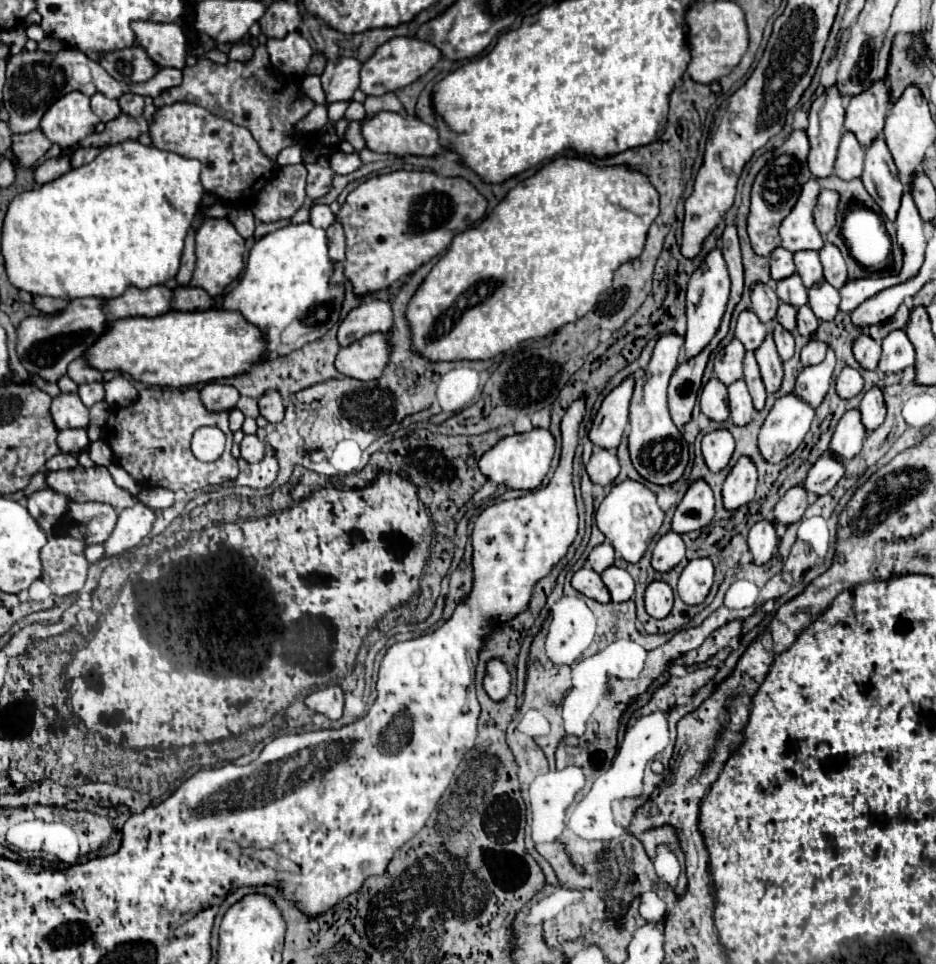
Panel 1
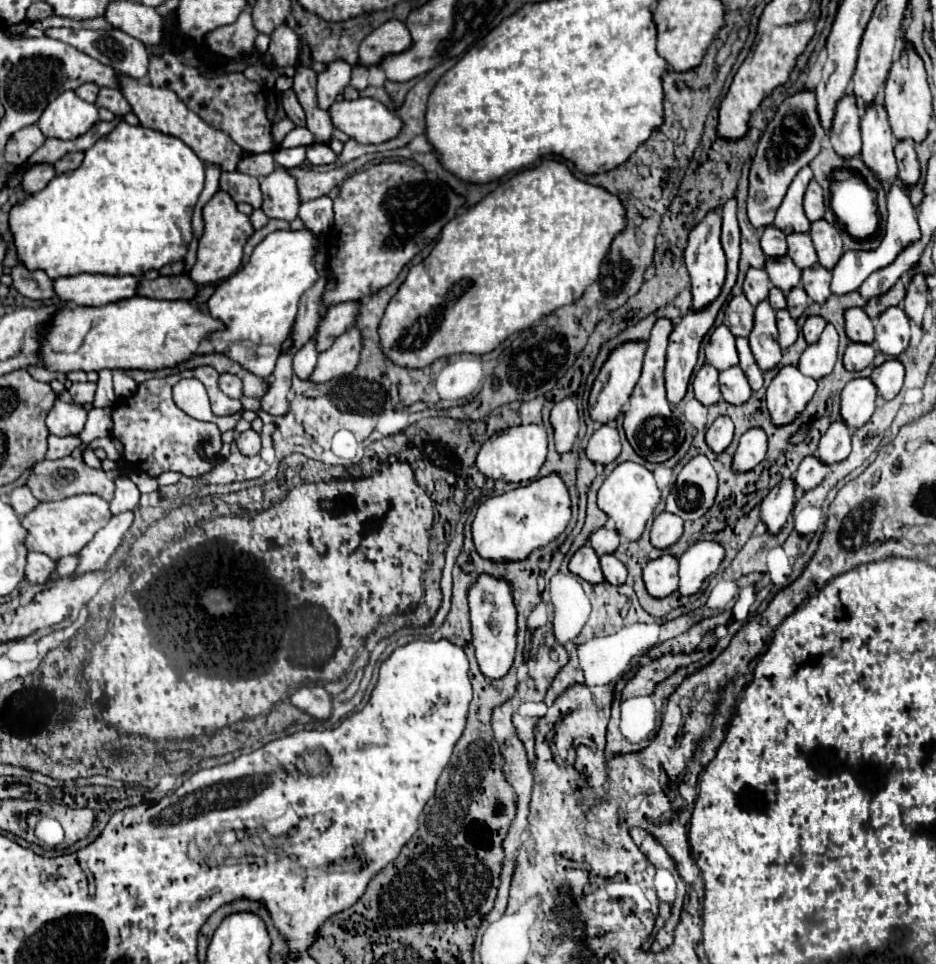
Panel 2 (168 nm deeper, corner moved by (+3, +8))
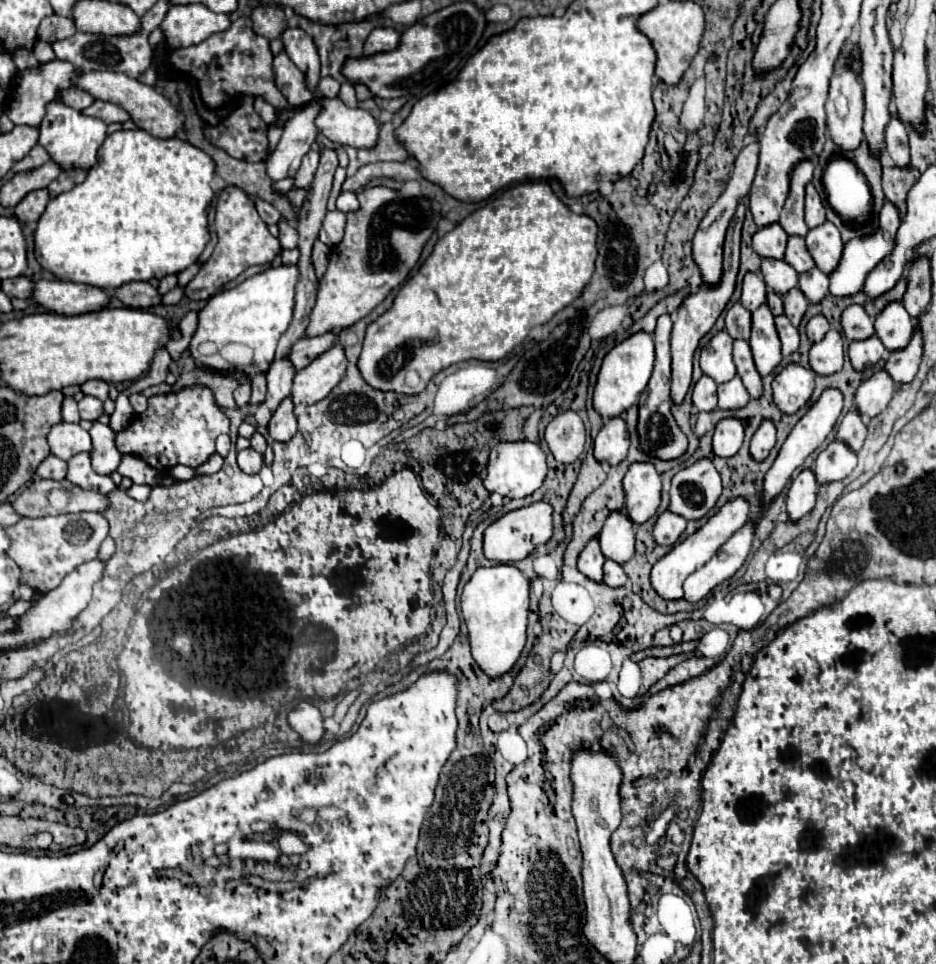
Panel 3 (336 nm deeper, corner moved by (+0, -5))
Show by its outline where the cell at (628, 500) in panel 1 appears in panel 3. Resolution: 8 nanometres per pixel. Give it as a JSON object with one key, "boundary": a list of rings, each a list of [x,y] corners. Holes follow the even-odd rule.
{"boundary":[[[633,463],[623,479],[625,511],[633,523],[645,523],[661,501],[661,477],[653,463]]]}

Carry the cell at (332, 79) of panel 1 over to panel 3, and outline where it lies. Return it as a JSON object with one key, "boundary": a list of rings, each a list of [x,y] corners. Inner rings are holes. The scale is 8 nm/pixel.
{"boundary":[[[311,103],[307,109],[291,115],[291,119],[285,123],[279,145],[265,159],[267,175],[271,181],[295,177],[303,155],[309,151],[311,143],[317,137],[315,117],[319,109],[321,107],[317,103]]]}

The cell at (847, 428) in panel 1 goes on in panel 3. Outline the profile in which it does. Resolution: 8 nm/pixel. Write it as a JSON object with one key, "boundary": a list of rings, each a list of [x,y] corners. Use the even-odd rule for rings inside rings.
{"boundary":[[[885,369],[873,373],[867,381],[863,381],[855,393],[855,407],[859,413],[875,417],[881,413],[895,393],[895,381],[887,375]]]}

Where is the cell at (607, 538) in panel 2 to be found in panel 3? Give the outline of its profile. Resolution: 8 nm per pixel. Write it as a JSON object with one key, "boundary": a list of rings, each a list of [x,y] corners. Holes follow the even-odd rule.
{"boundary":[[[613,511],[599,533],[599,543],[607,559],[623,565],[635,555],[635,523],[627,513]]]}

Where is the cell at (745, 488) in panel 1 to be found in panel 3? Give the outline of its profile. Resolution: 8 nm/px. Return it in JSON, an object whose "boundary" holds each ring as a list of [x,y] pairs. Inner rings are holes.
{"boundary":[[[765,419],[751,439],[751,455],[757,461],[763,461],[773,449],[773,445],[775,445],[775,423],[771,419]]]}

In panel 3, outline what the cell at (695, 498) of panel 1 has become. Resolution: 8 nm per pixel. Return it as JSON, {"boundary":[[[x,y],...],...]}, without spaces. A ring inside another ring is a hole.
{"boundary":[[[699,459],[673,477],[669,509],[685,519],[701,519],[721,495],[721,477],[711,459]]]}

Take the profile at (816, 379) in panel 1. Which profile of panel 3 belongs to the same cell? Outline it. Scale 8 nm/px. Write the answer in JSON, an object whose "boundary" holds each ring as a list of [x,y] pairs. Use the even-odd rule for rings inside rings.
{"boundary":[[[835,329],[827,331],[819,343],[811,345],[809,363],[819,375],[831,375],[843,369],[843,341]]]}

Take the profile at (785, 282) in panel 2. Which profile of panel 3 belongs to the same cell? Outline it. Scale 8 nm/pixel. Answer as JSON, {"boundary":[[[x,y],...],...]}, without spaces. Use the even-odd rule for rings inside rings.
{"boundary":[[[763,259],[761,273],[767,287],[779,295],[785,295],[789,289],[797,287],[797,271],[781,259]]]}

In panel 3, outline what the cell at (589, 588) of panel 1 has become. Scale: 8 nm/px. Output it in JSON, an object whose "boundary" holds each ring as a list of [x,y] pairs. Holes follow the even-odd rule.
{"boundary":[[[593,537],[579,555],[579,571],[599,583],[603,581],[603,563],[605,563],[605,555],[599,547],[599,539]]]}

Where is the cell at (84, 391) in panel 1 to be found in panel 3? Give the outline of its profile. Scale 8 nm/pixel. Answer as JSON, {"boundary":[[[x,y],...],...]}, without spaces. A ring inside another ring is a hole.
{"boundary":[[[85,395],[85,397],[79,401],[79,415],[81,415],[81,419],[97,421],[97,419],[103,415],[103,401]]]}

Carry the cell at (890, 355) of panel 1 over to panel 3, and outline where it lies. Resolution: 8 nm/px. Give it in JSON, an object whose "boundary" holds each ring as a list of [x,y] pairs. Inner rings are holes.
{"boundary":[[[889,303],[875,317],[875,333],[889,351],[903,349],[913,335],[913,319],[901,303]]]}

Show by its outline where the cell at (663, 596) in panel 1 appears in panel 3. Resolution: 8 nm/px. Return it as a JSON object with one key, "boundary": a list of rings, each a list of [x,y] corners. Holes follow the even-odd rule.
{"boundary":[[[735,497],[729,499],[713,517],[707,519],[707,523],[697,529],[693,535],[685,537],[681,543],[673,545],[673,549],[663,555],[651,571],[651,583],[655,587],[655,591],[663,597],[663,599],[681,599],[683,597],[683,581],[687,575],[691,575],[693,571],[697,571],[699,567],[703,567],[705,563],[709,563],[709,559],[717,553],[717,549],[737,531],[741,529],[749,519],[749,501],[745,497]]]}

